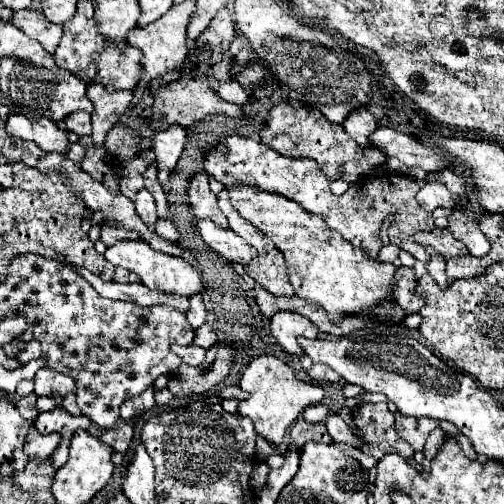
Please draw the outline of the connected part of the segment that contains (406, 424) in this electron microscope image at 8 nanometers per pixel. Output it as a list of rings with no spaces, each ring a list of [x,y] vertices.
[[[395,414],[395,430],[399,438],[403,438],[413,450],[423,450],[425,440],[431,430],[437,428],[437,420],[431,418],[407,418],[403,414]]]

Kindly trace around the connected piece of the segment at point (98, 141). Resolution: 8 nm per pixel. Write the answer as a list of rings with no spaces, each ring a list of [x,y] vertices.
[[[89,84],[87,86],[87,96],[95,106],[95,110],[91,114],[93,146],[103,148],[105,134],[125,114],[125,110],[127,110],[127,106],[129,106],[129,102],[133,98],[133,92],[131,90],[107,92],[101,84]]]

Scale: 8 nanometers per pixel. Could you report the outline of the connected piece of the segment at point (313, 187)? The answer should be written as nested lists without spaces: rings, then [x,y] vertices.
[[[234,134],[221,140],[207,156],[205,156],[205,172],[221,182],[223,186],[235,186],[239,182],[249,182],[255,188],[277,192],[289,200],[295,200],[301,204],[307,212],[321,216],[327,226],[335,232],[339,232],[347,242],[353,246],[359,246],[365,250],[369,258],[377,258],[381,250],[381,238],[379,228],[385,220],[391,224],[397,224],[397,228],[405,234],[417,234],[421,230],[433,230],[433,216],[415,200],[415,194],[419,192],[417,180],[403,176],[403,174],[391,174],[381,172],[371,178],[363,178],[357,184],[351,184],[349,190],[343,196],[335,196],[329,190],[329,180],[325,174],[321,174],[319,166],[311,162],[311,158],[287,158],[265,146],[263,142],[245,138]]]

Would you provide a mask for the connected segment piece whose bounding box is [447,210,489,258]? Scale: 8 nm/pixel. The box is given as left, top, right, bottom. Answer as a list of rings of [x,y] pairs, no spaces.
[[[453,210],[449,214],[449,226],[451,234],[461,240],[471,256],[485,256],[489,252],[489,242],[485,238],[485,234],[479,230],[477,222],[471,220],[469,216],[465,216],[461,210]]]

